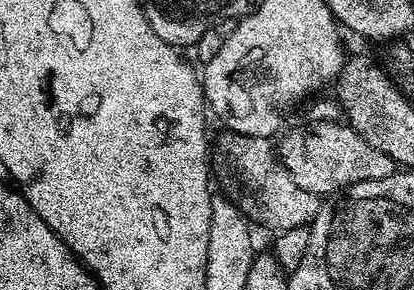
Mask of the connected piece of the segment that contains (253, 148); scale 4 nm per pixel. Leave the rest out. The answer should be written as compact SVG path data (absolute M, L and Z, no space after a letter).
M228 130L223 134L223 152L228 162L239 171L240 178L251 187L252 194L260 196L264 222L271 228L277 228L280 233L310 225L315 213L319 211L320 197L301 190L301 186L293 182L293 178L280 164L272 141Z

